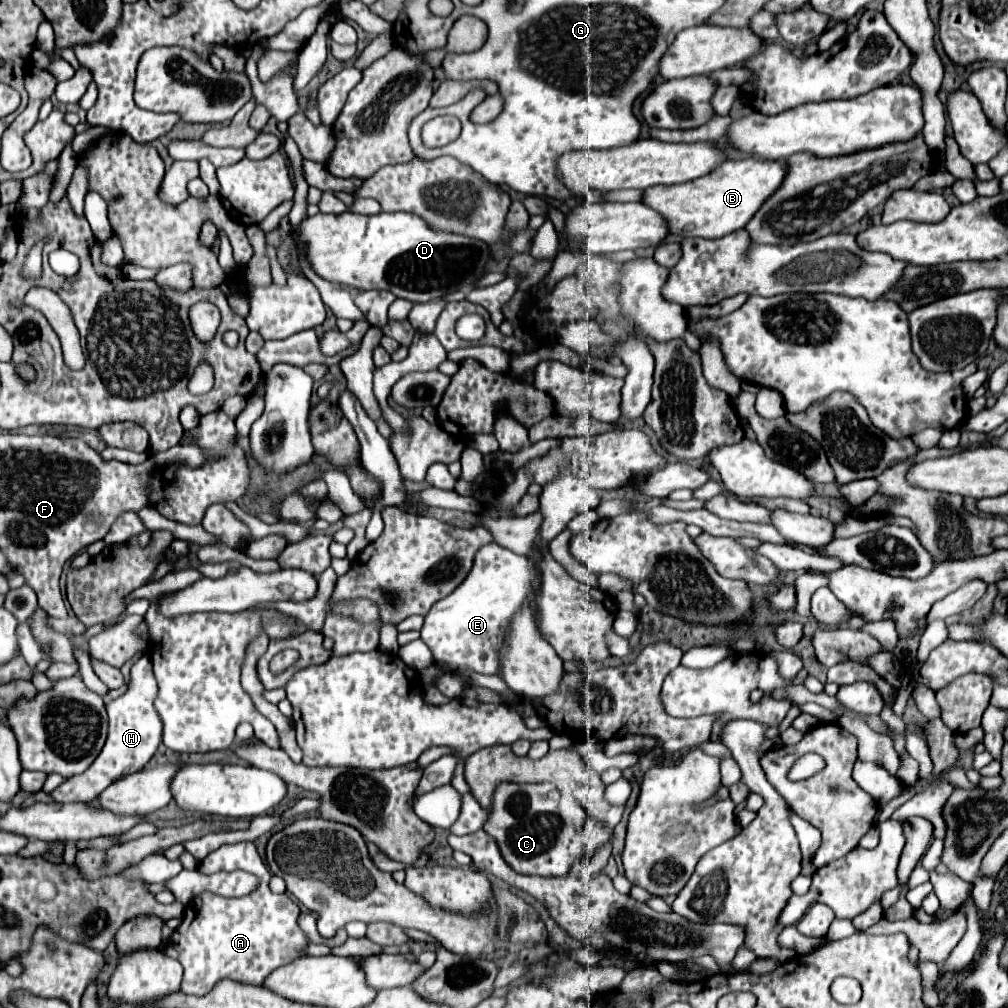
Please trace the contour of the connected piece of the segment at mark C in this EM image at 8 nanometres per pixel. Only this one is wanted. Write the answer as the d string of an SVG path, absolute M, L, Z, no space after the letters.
M548 782L544 784L500 784L496 788L496 798L490 810L490 820L484 824L484 830L496 838L500 852L508 866L520 874L526 876L564 876L570 872L572 864L582 858L584 854L596 852L604 844L612 844L614 830L602 826L600 822L594 822L586 816L582 808L578 808L576 814L564 812L562 802L558 802L560 794L548 790Z

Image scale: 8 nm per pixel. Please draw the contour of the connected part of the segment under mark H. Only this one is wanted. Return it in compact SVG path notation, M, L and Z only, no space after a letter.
M142 656L130 672L130 682L128 682L128 692L122 694L120 698L112 700L106 710L110 718L110 730L108 730L108 740L104 744L104 750L98 754L98 758L92 762L92 766L82 772L72 776L70 780L64 780L54 792L50 792L54 802L66 804L66 802L94 802L104 788L114 784L116 780L138 772L146 766L146 762L154 756L158 744L162 742L162 726L160 718L154 710L154 698L156 698L156 680L152 674L152 662L148 656Z

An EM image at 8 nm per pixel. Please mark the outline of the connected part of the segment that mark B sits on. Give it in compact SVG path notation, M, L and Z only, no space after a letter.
M728 160L724 166L702 178L672 186L652 186L644 192L642 202L668 218L672 234L682 238L722 238L744 228L756 210L760 210L760 206L782 186L786 174L786 160Z

